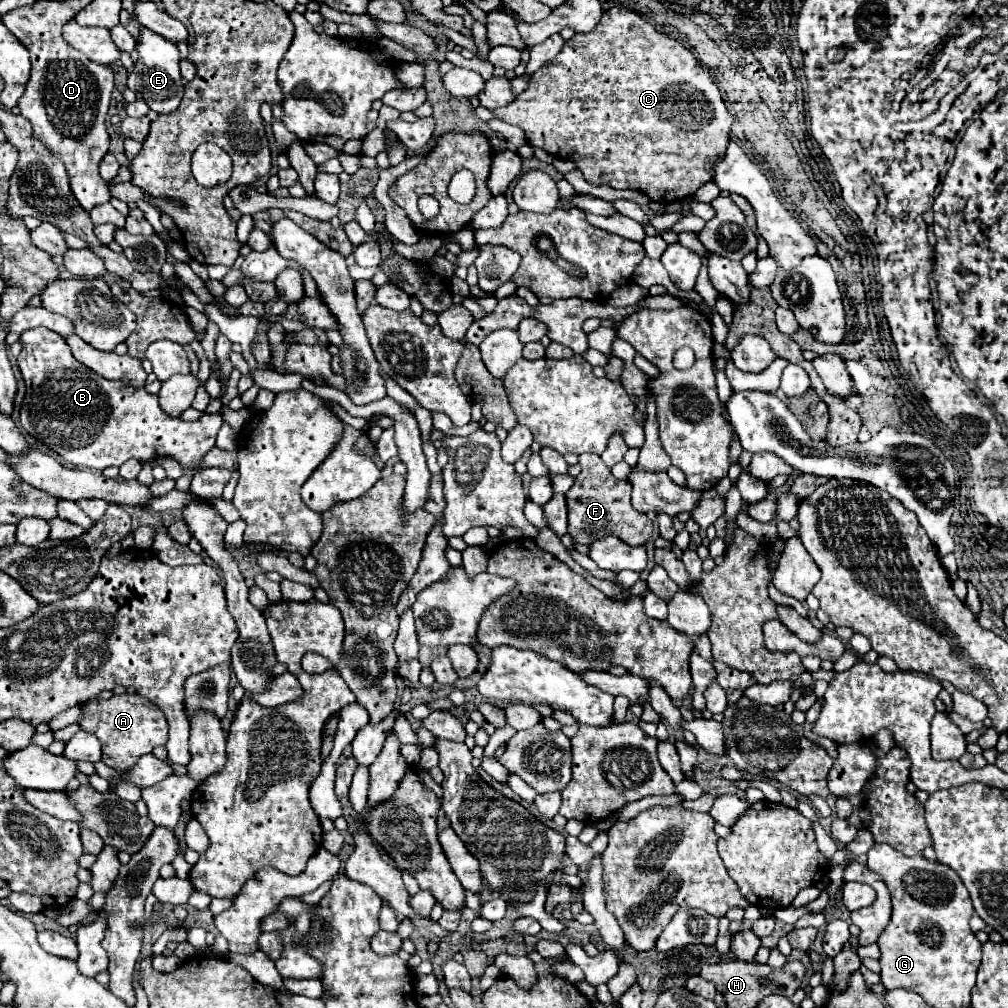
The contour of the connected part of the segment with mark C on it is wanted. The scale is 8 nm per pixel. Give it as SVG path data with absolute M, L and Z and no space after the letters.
M620 5L606 9L590 33L576 33L566 41L562 51L532 75L530 87L494 113L524 129L530 145L576 163L588 183L636 189L662 205L692 197L704 183L712 181L714 167L726 153L732 125L732 115L716 83L694 55L676 39L658 33L638 13Z

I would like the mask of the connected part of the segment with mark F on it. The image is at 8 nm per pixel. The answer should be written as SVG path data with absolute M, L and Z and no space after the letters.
M586 453L580 455L580 475L574 487L566 493L568 501L568 533L578 545L592 545L594 541L614 535L624 543L646 543L652 537L650 519L630 505L630 483L612 477L610 469L604 465L600 455Z

